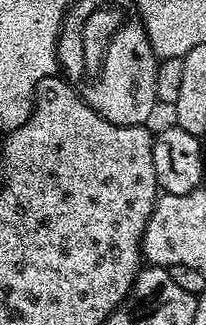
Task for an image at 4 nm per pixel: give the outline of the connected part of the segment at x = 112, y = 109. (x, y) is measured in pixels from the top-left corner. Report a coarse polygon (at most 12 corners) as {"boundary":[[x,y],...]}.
{"boundary":[[138,16],[116,32],[83,99],[141,126],[157,107],[159,62]]}

